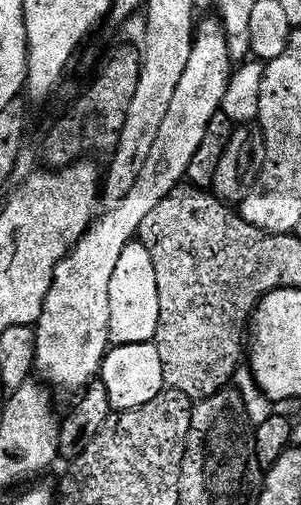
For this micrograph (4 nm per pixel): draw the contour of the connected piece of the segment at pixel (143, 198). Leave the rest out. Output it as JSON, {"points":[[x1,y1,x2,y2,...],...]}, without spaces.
{"points":[[206,17,197,24,194,33,194,48,192,57,188,57,188,69,184,69,184,77,180,77,180,85,176,88,176,97,172,97,172,106,164,117,164,125,160,125,160,134,156,136,156,145,152,145,152,154,149,155,144,170,132,185,132,193,120,201,120,205,109,208,102,220,91,226,83,235,81,241,71,249,65,259,61,259,56,265,52,285,48,289,48,297,44,297,44,309,40,313,38,322,34,327,36,345,34,346,34,362,37,374,51,388,63,387,66,391,81,392,89,383,94,382,96,376,102,370,102,360,106,358,106,352,112,346,110,337,110,286,112,285,112,273,116,273,116,265,120,261,120,253,137,236,140,225,172,189,183,186,188,165,192,163,192,156,196,149,200,149,200,141,204,141,204,133,208,133,208,121,216,117,222,110,225,91,229,87,232,76,232,60,226,34,221,22,217,18]]}

